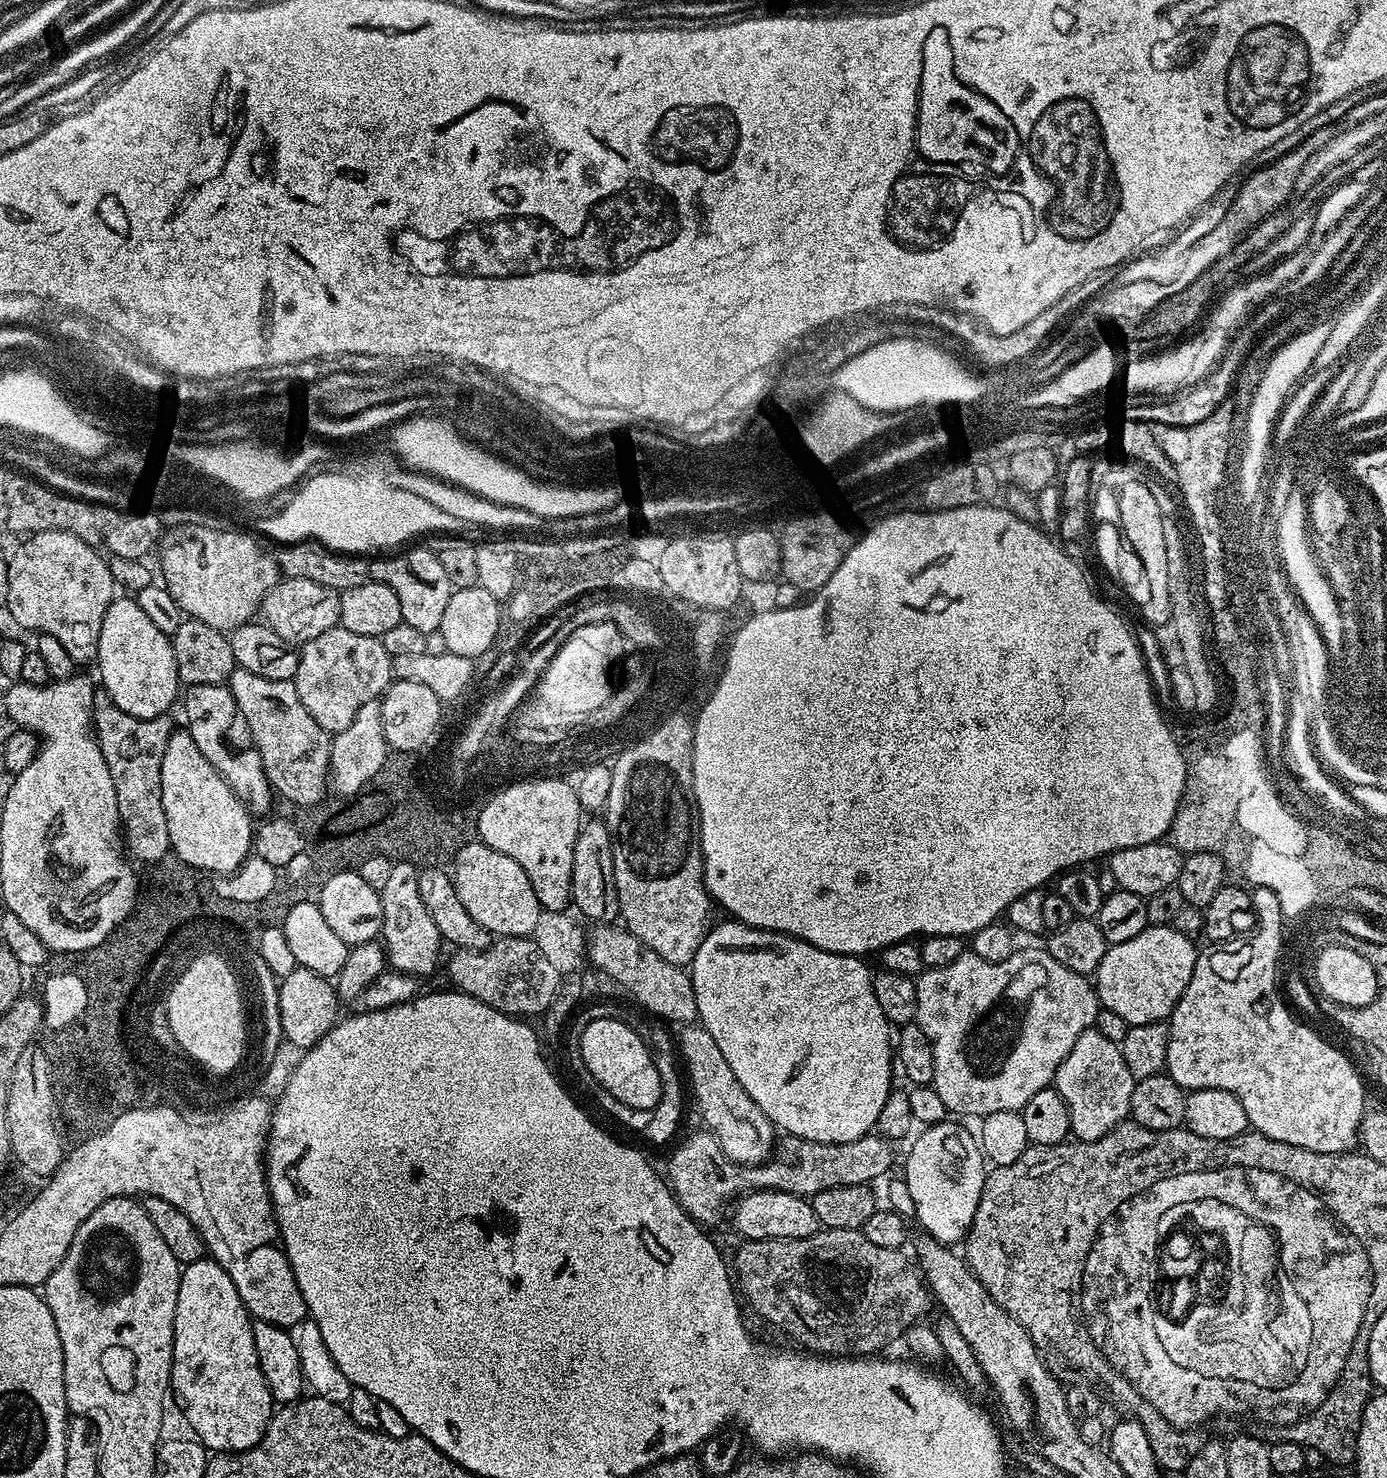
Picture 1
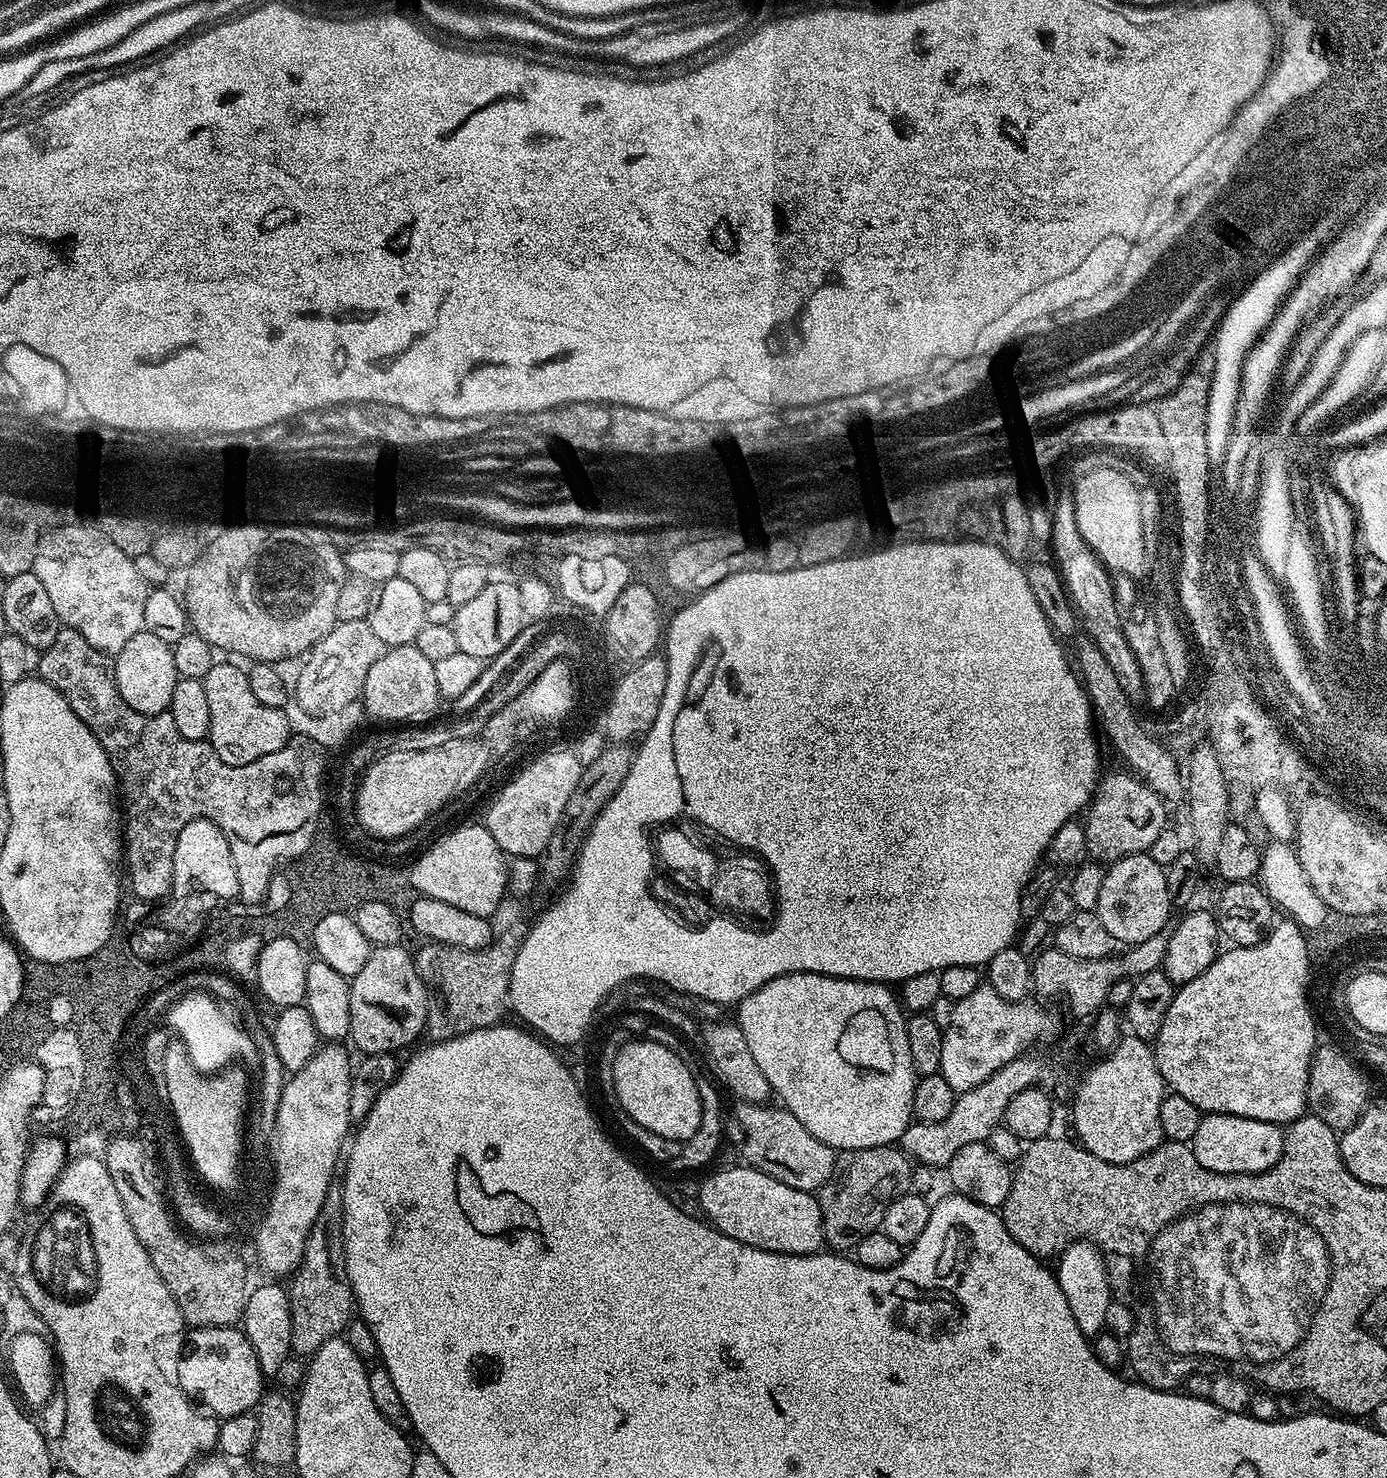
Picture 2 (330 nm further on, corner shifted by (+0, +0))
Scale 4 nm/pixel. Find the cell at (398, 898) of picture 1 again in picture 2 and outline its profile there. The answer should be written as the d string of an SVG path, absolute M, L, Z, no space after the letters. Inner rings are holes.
M400 943L373 947L366 966L351 977L348 986L348 1036L360 1054L399 1053L399 1048L422 1036L429 1007L428 988L418 974L413 953Z

